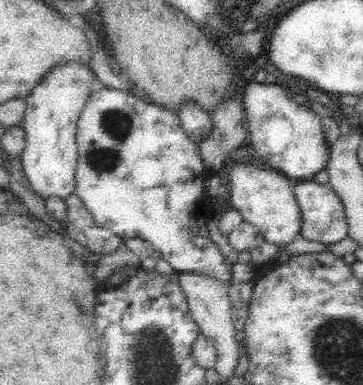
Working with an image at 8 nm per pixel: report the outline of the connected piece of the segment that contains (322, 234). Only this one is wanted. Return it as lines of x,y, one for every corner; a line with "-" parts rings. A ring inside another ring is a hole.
311,180
293,182
292,191
300,211
300,232
305,240
335,244
347,234
347,221
341,199
328,184

